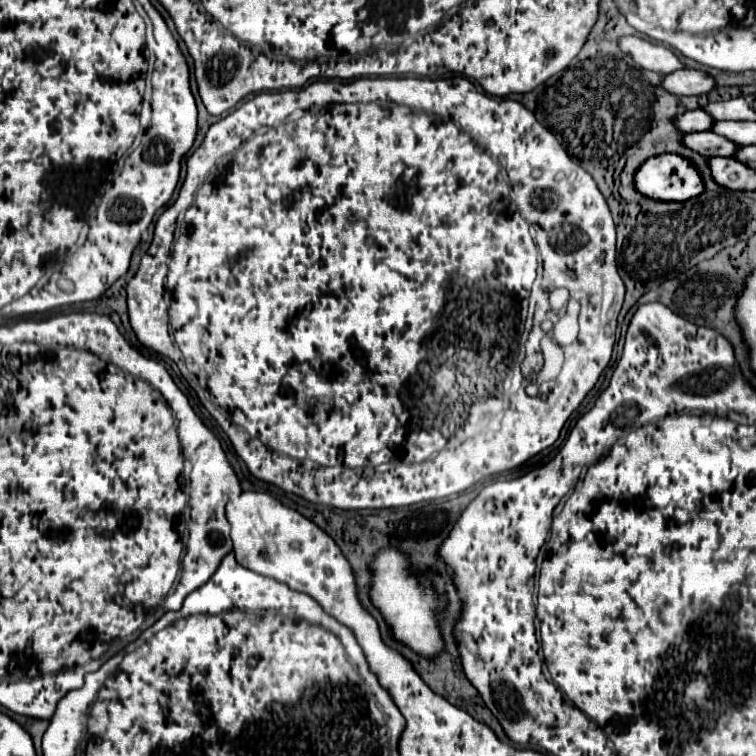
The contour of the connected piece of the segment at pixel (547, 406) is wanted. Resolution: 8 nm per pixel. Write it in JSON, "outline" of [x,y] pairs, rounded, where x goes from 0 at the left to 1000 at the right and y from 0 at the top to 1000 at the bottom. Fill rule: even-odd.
{"outline":[[[608,99],[590,104],[484,102],[468,107],[415,107],[399,118],[344,123],[302,149],[275,171],[267,194],[251,205],[246,221],[249,229],[238,258],[206,292],[201,324],[190,335],[180,366],[172,369],[167,380],[172,430],[188,456],[225,472],[238,485],[251,512],[291,560],[312,599],[323,607],[339,634],[402,657],[410,665],[446,673],[526,672],[595,657],[648,628],[675,623],[728,591],[738,581],[757,544],[770,533],[799,485],[807,480],[825,380],[817,356],[815,299],[804,269],[786,237],[749,205],[738,184],[685,134],[638,123],[622,104]],[[661,221],[669,226],[675,247],[667,239]],[[696,292],[701,295],[701,303],[717,306],[717,316],[743,319],[743,348],[733,353],[728,343],[720,343],[720,364],[725,364],[725,377],[743,380],[743,353],[759,353],[762,369],[754,369],[749,380],[754,380],[754,390],[770,403],[767,440],[757,459],[746,459],[749,475],[741,496],[730,504],[714,507],[706,525],[696,522],[696,509],[709,507],[717,488],[717,467],[712,459],[717,422],[706,422],[696,454],[696,475],[690,480],[693,509],[680,517],[667,512],[667,496],[672,496],[677,470],[685,459],[680,448],[688,414],[693,409],[698,411],[698,393],[712,356],[712,335],[717,340],[717,327],[706,321],[704,308],[693,308]],[[220,380],[228,390],[225,406],[217,398]],[[611,565],[622,570],[616,581],[611,581]]]}

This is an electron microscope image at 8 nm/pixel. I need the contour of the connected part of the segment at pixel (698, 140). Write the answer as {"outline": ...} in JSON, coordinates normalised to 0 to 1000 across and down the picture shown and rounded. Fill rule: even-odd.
{"outline":[[[929,173],[929,176],[907,176],[902,179],[902,192],[910,197],[931,205],[931,208],[968,208],[971,200],[976,197],[974,189],[966,189],[960,181],[947,179],[942,173]]]}

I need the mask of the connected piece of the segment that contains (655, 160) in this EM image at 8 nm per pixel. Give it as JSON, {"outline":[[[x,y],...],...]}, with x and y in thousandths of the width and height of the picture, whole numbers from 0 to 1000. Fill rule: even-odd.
{"outline":[[[870,205],[849,216],[839,229],[839,250],[857,263],[907,266],[931,253],[931,242],[915,216],[899,205]]]}

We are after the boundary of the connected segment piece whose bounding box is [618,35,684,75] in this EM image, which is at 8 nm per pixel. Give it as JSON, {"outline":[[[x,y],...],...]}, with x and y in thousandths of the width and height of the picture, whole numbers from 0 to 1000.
{"outline":[[[825,46],[823,52],[817,52],[817,62],[825,70],[831,70],[836,75],[836,81],[844,83],[847,89],[876,97],[876,99],[884,99],[884,97],[905,89],[886,65],[881,65],[876,60],[865,60],[849,49]]]}

